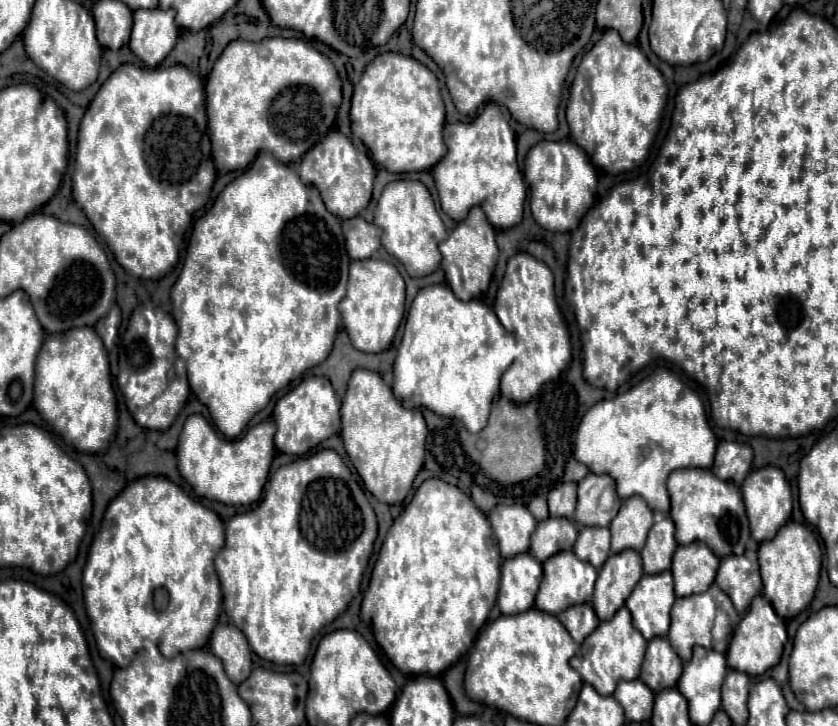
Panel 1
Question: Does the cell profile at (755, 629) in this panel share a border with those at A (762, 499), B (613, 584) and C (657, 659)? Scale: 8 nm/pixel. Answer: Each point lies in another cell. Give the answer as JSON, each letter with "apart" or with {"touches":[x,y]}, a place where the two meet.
{"A":"apart","B":"apart","C":"apart"}

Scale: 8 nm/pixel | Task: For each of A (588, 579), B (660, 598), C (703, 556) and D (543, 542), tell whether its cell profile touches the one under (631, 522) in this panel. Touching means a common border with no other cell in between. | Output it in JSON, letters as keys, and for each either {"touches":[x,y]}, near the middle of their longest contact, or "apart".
{"A":"apart","B":"apart","C":"apart","D":"apart"}

